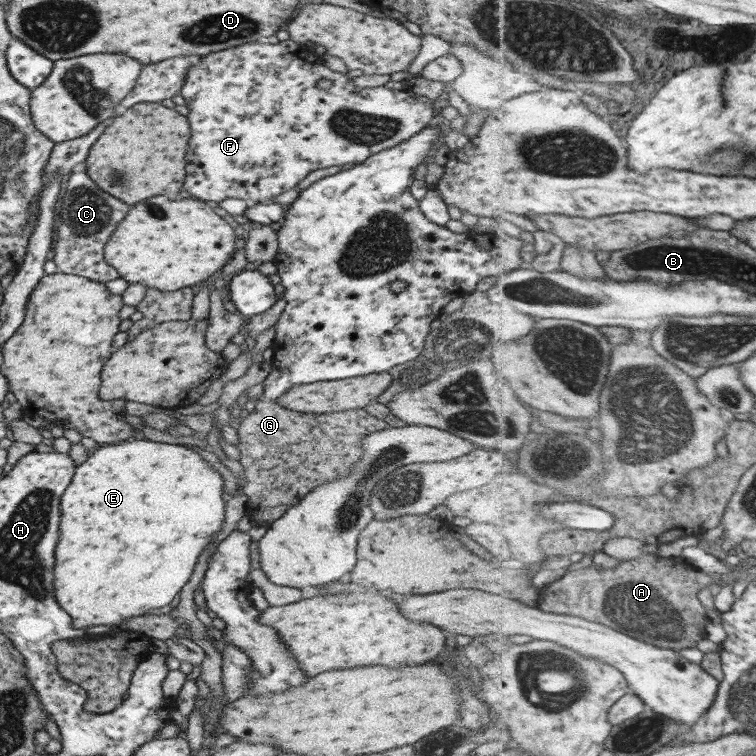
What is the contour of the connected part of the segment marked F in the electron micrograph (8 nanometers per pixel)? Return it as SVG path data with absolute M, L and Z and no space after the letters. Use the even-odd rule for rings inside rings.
M292 40L278 41L278 44L270 44L265 41L249 42L237 47L232 47L224 50L217 50L201 58L196 64L193 64L186 73L183 85L179 90L180 96L186 100L186 108L190 112L186 118L190 122L190 148L186 154L186 182L184 182L184 190L188 194L192 194L198 200L210 200L210 202L220 202L226 198L242 198L250 203L264 203L266 200L271 200L273 196L286 193L294 188L303 179L312 172L330 168L342 167L345 164L361 164L370 156L382 152L396 146L412 136L420 133L430 124L430 120L434 117L434 103L426 97L416 95L411 90L409 82L403 81L394 83L388 81L385 85L377 87L365 87L359 94L354 92L354 81L347 77L344 73L332 71L321 60L314 58L312 55L309 58L300 58L296 56L296 52L290 52ZM320 79L331 80L332 85L328 89L320 89L316 83Z

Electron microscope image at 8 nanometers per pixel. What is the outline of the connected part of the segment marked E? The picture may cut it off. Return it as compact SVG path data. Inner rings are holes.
M132 439L111 445L97 446L85 458L82 464L76 467L70 484L66 487L60 501L60 524L58 535L58 550L54 550L54 591L58 605L72 618L75 628L88 628L89 626L114 626L126 619L146 614L156 613L157 610L168 606L174 597L182 591L182 588L190 582L194 567L197 565L198 557L205 546L212 542L214 534L221 530L224 522L224 481L222 476L211 464L202 459L202 456L193 449L184 445L168 444L150 441L149 439Z

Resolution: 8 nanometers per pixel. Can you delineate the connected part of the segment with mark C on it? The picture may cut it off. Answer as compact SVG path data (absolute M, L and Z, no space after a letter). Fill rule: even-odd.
M85 172L70 174L62 198L60 226L56 228L54 240L53 261L58 267L58 273L75 274L101 283L121 277L118 271L105 261L103 250L128 210L128 204L100 190Z

